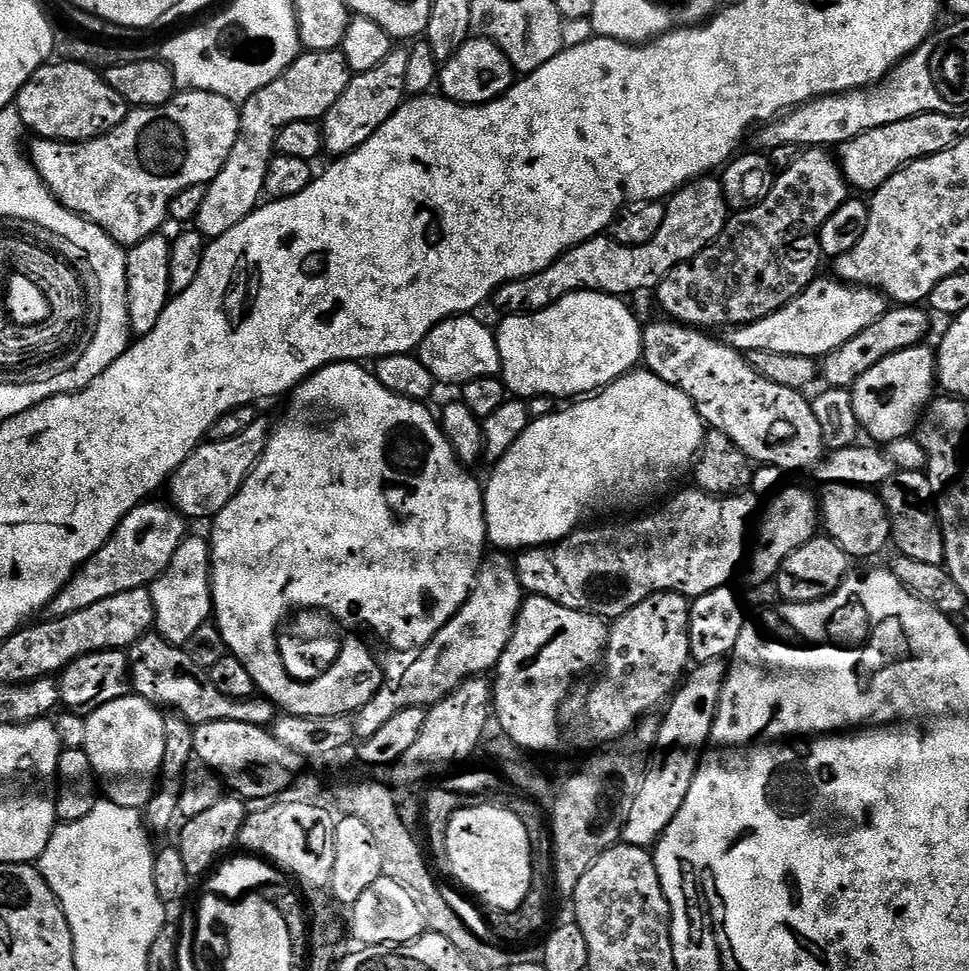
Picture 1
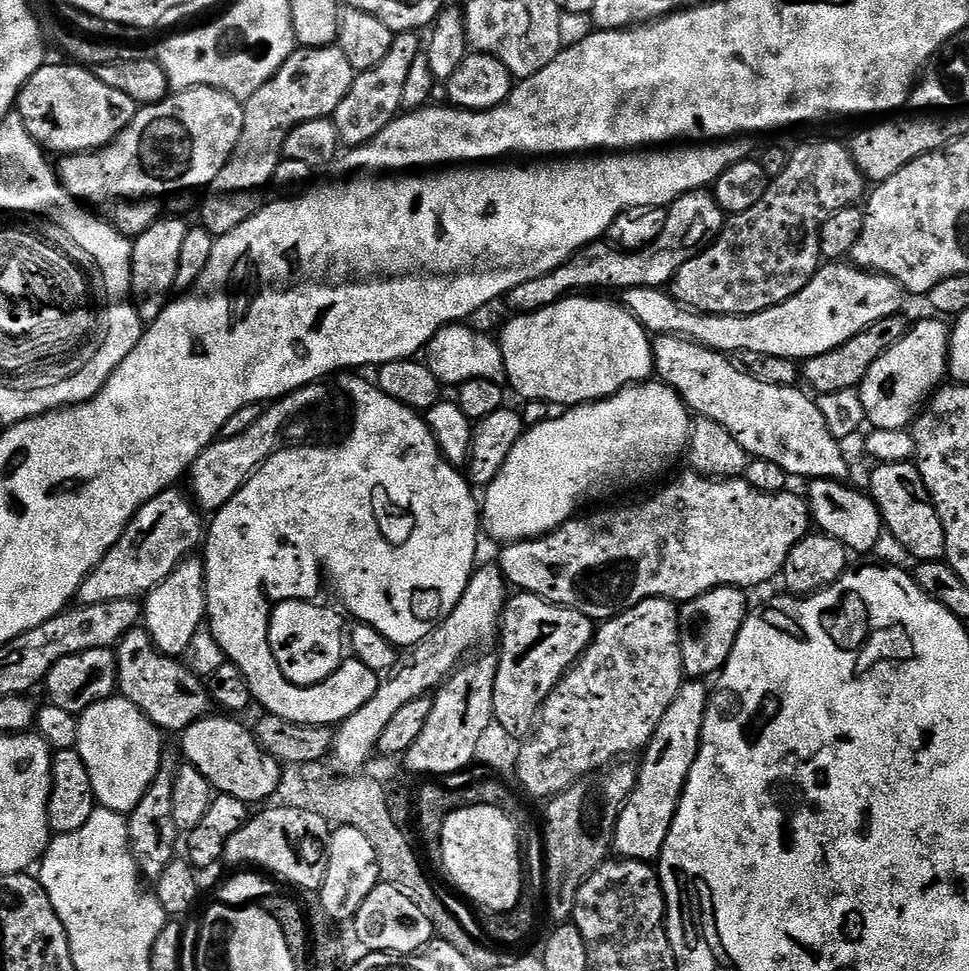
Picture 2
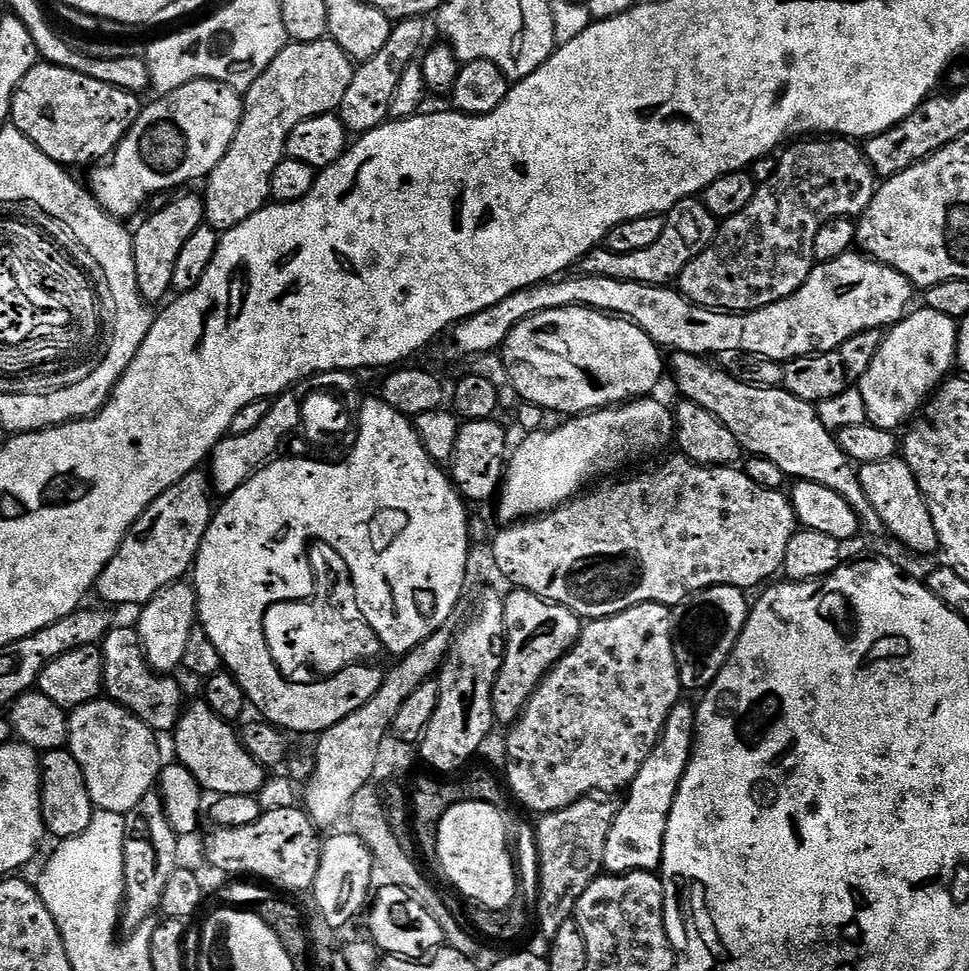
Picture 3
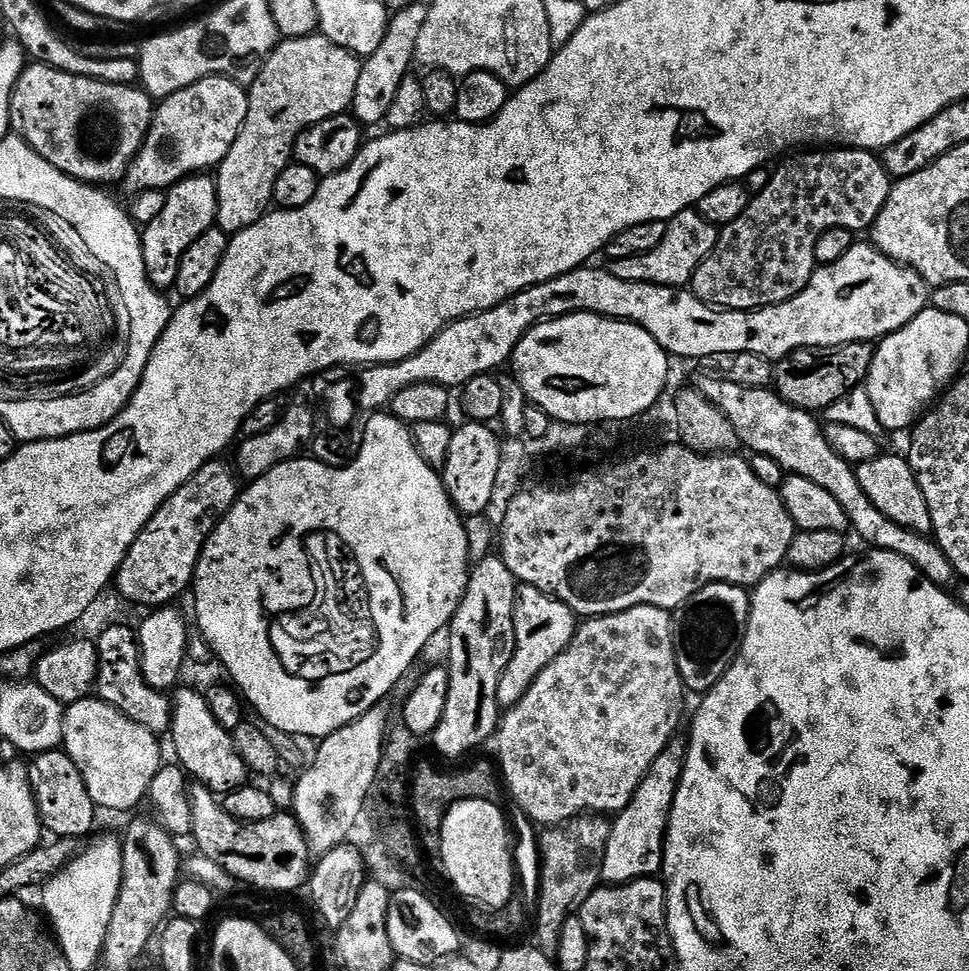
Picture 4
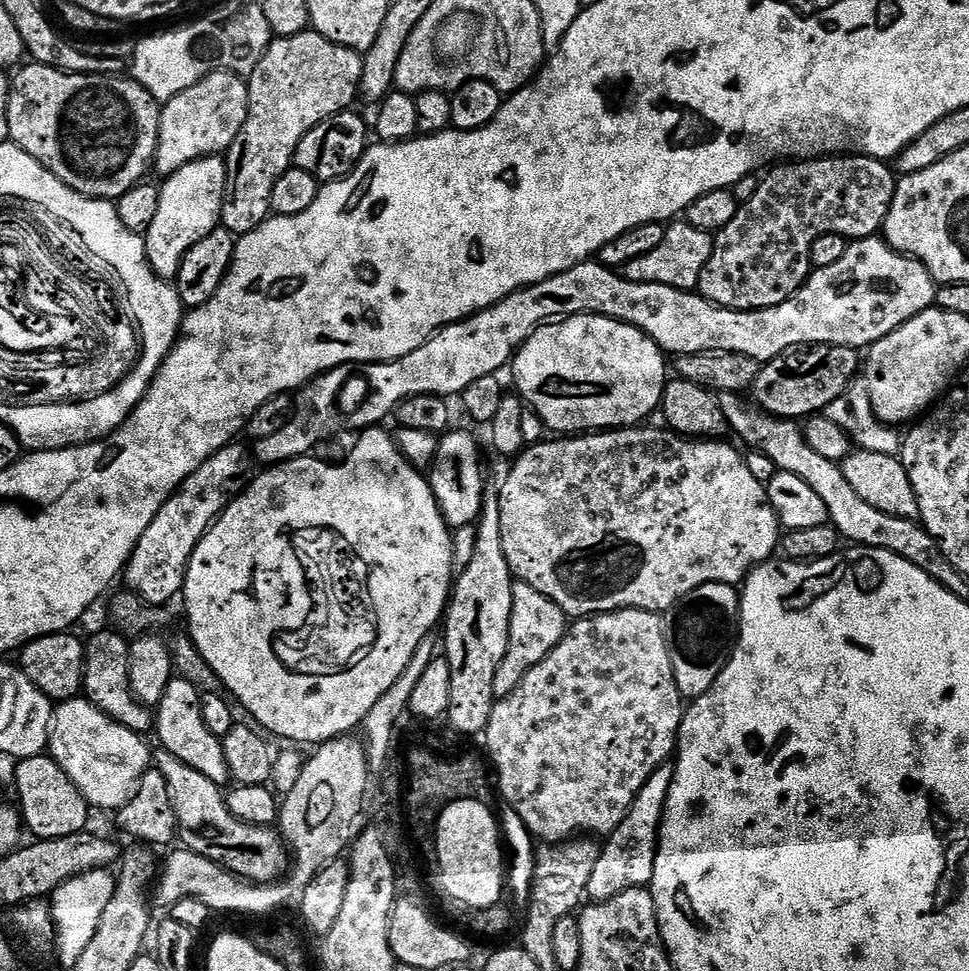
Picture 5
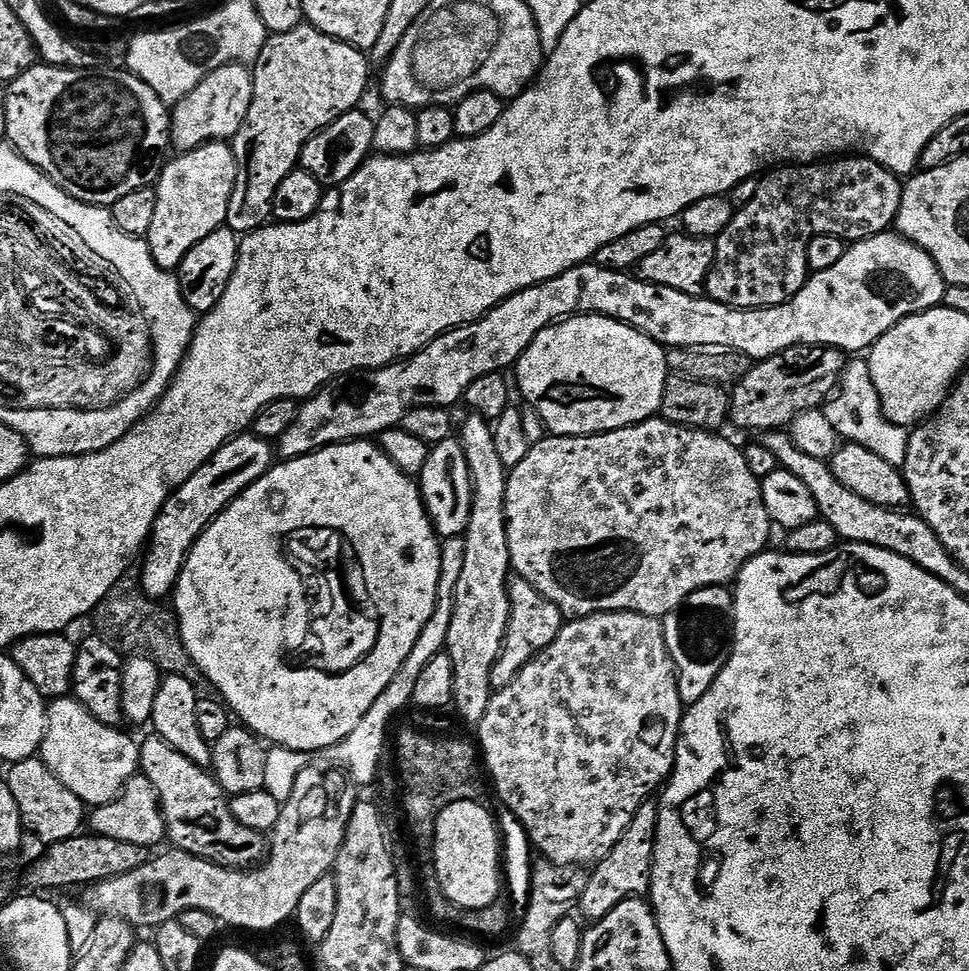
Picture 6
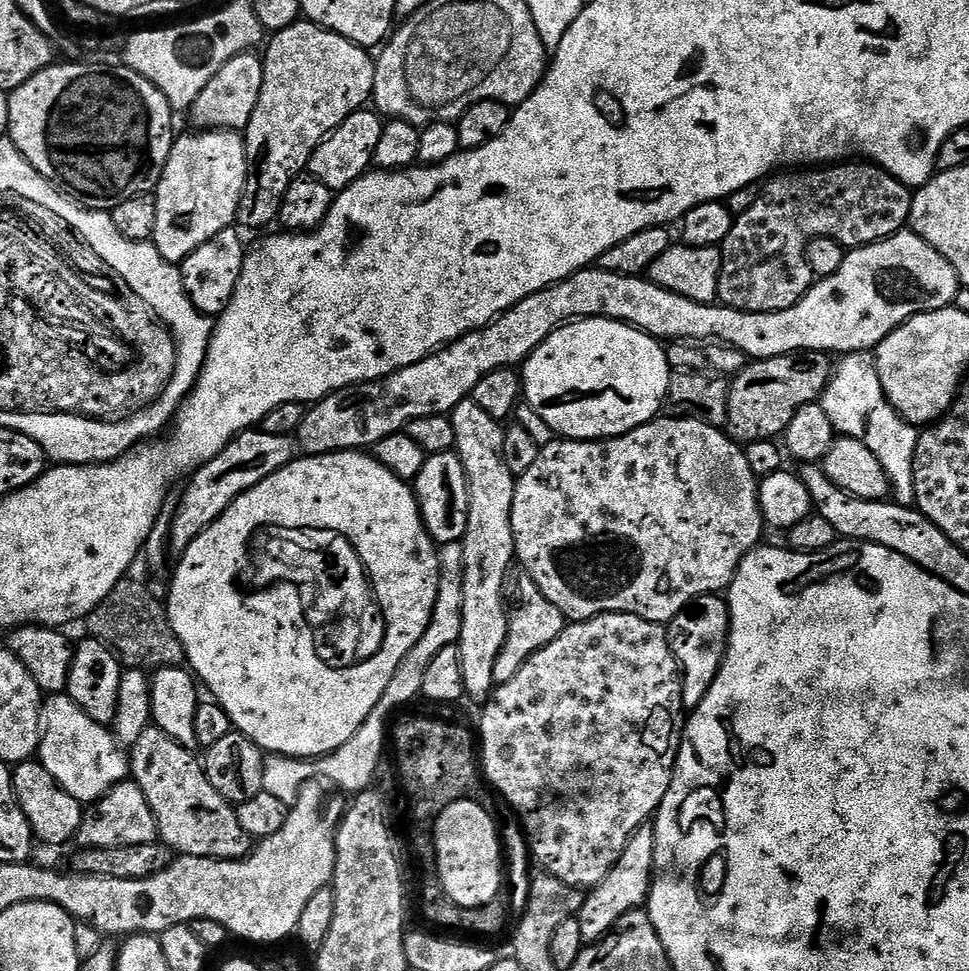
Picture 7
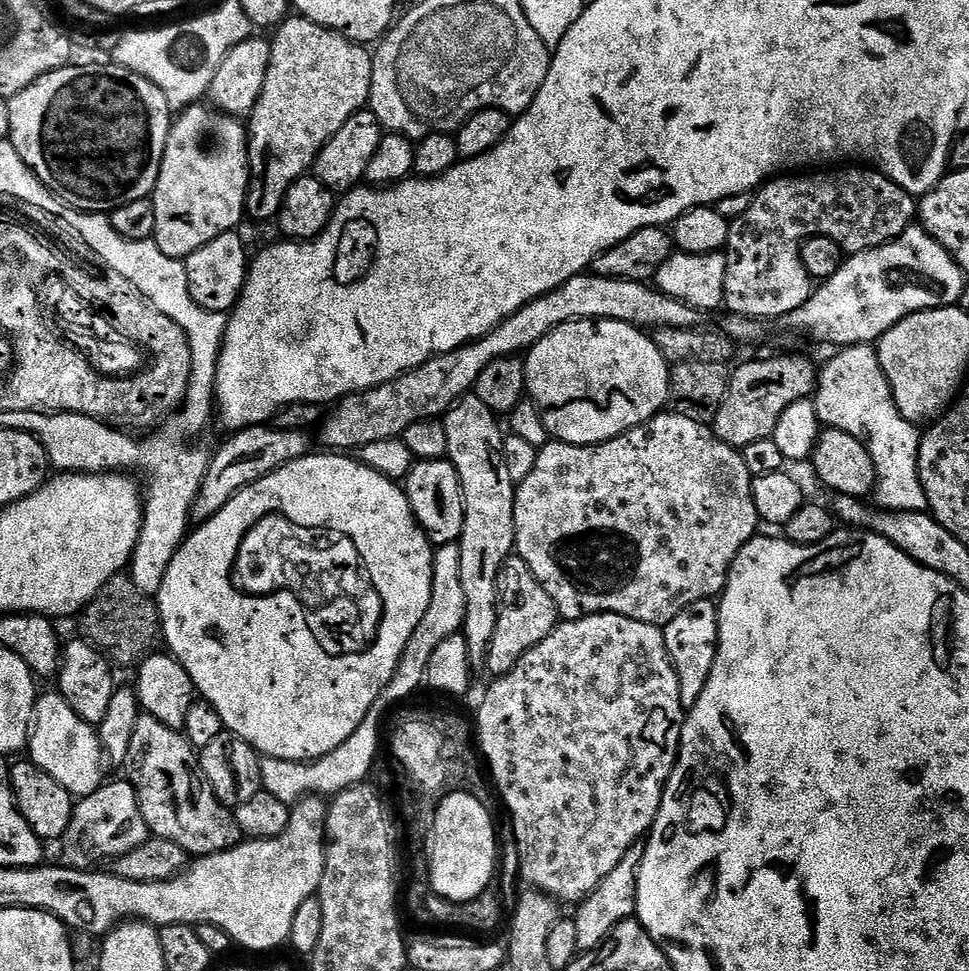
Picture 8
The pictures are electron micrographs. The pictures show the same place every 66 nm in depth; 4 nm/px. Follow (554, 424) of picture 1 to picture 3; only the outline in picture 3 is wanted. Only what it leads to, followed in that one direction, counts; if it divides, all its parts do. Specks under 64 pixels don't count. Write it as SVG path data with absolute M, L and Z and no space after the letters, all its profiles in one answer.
M637 398L619 406L598 408L560 423L564 424L527 433L517 448L515 445L498 493L504 522L524 522L568 503L585 486L596 482L591 480L626 467L643 452L671 445L676 430L673 409L659 404L656 398Z

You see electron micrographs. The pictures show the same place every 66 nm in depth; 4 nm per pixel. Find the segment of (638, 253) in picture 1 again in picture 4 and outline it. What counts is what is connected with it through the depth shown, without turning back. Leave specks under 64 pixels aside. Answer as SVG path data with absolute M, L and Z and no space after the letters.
M695 210L680 212L674 219L667 221L666 238L641 256L622 258L611 261L610 270L618 278L626 282L642 282L643 284L661 284L667 288L684 288L691 285L692 276L698 266L714 250L718 235L717 225L706 222Z

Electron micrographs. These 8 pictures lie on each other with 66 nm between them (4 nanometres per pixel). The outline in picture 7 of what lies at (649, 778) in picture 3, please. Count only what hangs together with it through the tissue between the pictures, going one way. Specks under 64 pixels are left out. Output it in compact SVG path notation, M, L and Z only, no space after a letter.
M651 823L644 824L626 842L618 862L596 883L584 897L578 919L582 926L582 938L585 942L595 942L611 930L622 918L622 914L635 912L645 907L648 890L652 880L652 862L654 860L654 827Z

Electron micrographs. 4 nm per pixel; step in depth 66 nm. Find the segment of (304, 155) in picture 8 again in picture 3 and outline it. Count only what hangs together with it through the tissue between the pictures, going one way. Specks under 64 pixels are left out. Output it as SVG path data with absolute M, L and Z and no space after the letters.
M330 38L318 42L289 42L266 66L266 70L243 93L244 113L230 150L214 166L206 178L208 189L202 192L207 227L221 234L246 222L270 200L270 178L280 161L285 159L284 147L290 130L306 118L326 116L339 109L346 98L354 71L354 61Z

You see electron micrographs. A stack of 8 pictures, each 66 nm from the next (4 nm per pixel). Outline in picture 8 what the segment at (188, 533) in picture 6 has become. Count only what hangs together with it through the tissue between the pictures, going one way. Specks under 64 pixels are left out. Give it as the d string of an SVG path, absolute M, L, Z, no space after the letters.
M253 426L233 431L232 436L211 457L205 480L192 504L191 519L196 522L209 520L214 514L238 495L244 487L270 474L275 468L289 464L300 456L309 455L308 436L302 432L281 430L275 426Z

